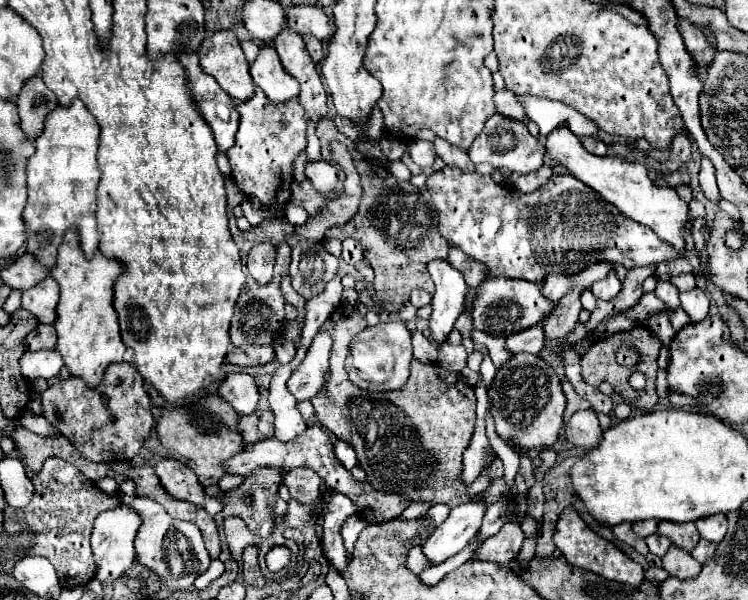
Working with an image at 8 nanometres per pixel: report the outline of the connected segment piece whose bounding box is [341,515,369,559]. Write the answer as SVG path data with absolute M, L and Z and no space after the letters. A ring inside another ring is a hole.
M351 515L351 517L343 523L341 535L343 535L343 541L345 541L349 559L352 557L355 539L359 537L359 533L365 529L367 523L369 523L369 521L365 521L361 515Z

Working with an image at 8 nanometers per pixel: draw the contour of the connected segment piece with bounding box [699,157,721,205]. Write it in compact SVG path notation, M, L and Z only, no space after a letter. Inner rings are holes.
M705 157L701 159L699 183L701 183L701 189L703 189L705 197L707 197L711 203L719 205L721 193L719 193L719 189L717 189L717 181L715 181L715 169L713 169L713 165L709 163L709 159L705 159Z

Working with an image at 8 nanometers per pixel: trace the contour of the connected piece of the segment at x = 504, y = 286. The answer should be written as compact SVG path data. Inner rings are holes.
M487 277L477 289L479 289L479 295L475 299L473 323L475 323L475 329L481 329L483 333L493 337L501 337L501 335L507 337L511 333L541 325L551 315L551 309L555 309L555 303L541 295L539 285L529 281Z

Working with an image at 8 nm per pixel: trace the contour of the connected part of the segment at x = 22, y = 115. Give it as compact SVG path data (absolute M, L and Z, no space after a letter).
M39 75L31 77L31 81L25 81L17 99L21 129L29 137L37 137L43 131L45 115L55 107L57 107L55 93L47 89L45 81Z

